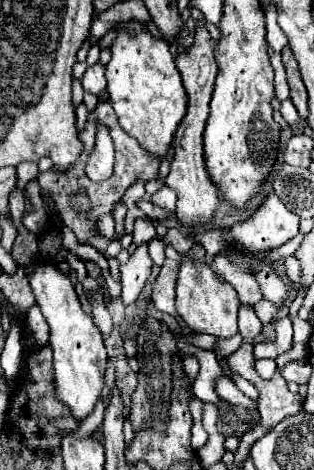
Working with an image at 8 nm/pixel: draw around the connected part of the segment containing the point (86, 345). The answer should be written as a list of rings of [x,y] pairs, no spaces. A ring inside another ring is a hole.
[[[39,257],[33,261],[37,267],[31,275],[31,289],[35,295],[41,313],[45,315],[51,327],[51,347],[55,359],[55,387],[57,397],[69,405],[75,417],[87,417],[95,403],[99,401],[101,389],[105,385],[103,375],[107,369],[107,351],[103,345],[103,335],[93,321],[93,315],[87,315],[81,307],[79,295],[67,273],[63,273],[57,263],[49,261],[47,257]]]

